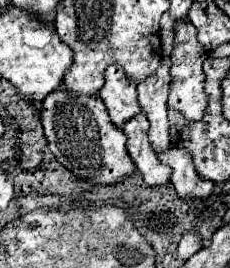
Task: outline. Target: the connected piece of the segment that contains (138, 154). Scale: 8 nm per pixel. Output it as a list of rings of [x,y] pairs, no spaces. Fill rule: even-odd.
[[[143,111],[125,121],[123,133],[127,135],[127,151],[147,185],[169,185],[171,169],[157,159],[157,153],[147,139],[147,129],[149,121]]]

